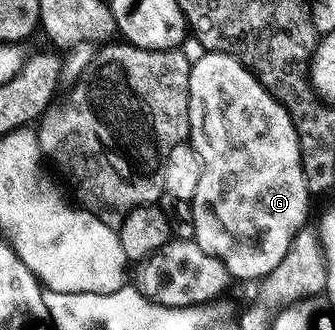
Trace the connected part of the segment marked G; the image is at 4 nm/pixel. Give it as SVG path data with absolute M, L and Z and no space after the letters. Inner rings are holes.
M204 52L200 56L191 61L188 76L188 141L204 163L196 196L192 196L189 202L194 225L192 241L204 248L208 256L216 256L216 260L220 260L220 264L224 264L230 273L231 279L261 280L280 264L289 252L293 238L307 225L312 193L306 187L300 140L290 113L234 55Z

